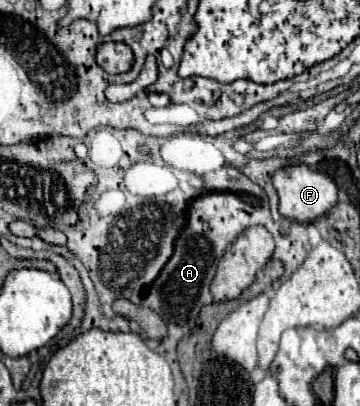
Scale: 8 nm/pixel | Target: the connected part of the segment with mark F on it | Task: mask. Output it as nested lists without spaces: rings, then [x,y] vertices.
[[[293,164],[293,166],[279,168],[271,180],[273,180],[273,186],[279,196],[279,212],[285,218],[291,218],[297,222],[313,222],[315,218],[323,216],[337,202],[335,182],[327,174],[313,170],[305,164]]]

